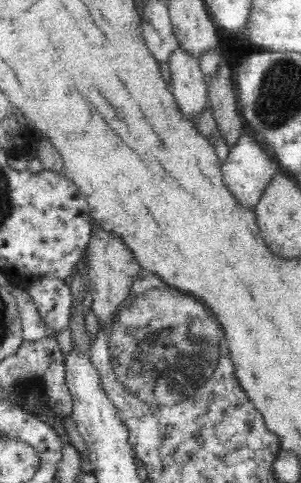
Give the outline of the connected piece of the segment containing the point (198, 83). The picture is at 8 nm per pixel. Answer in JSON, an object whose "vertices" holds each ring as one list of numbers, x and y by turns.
{"vertices":[[182,45,177,46,174,54,170,56,169,70,171,71,170,91,173,93,174,98,177,100,180,111,184,113,186,119,193,122,193,118,202,112,205,107,205,100,207,96,207,84,204,81,204,74,200,69,200,59,192,54,189,54]]}

